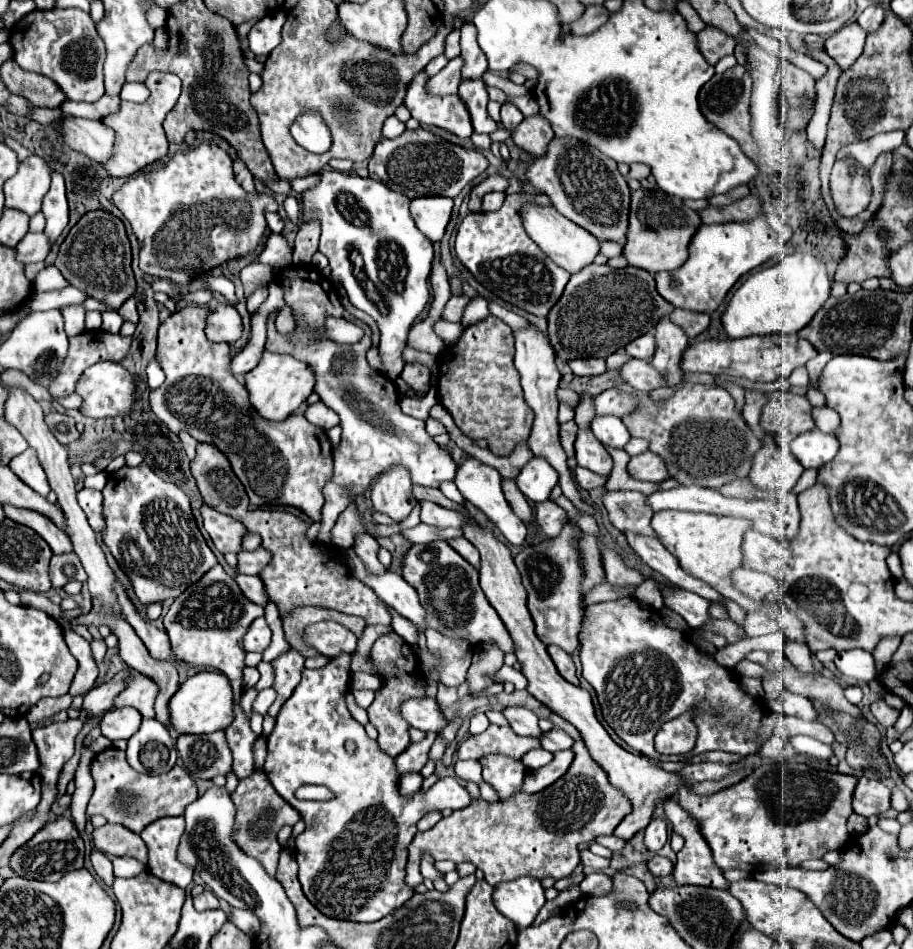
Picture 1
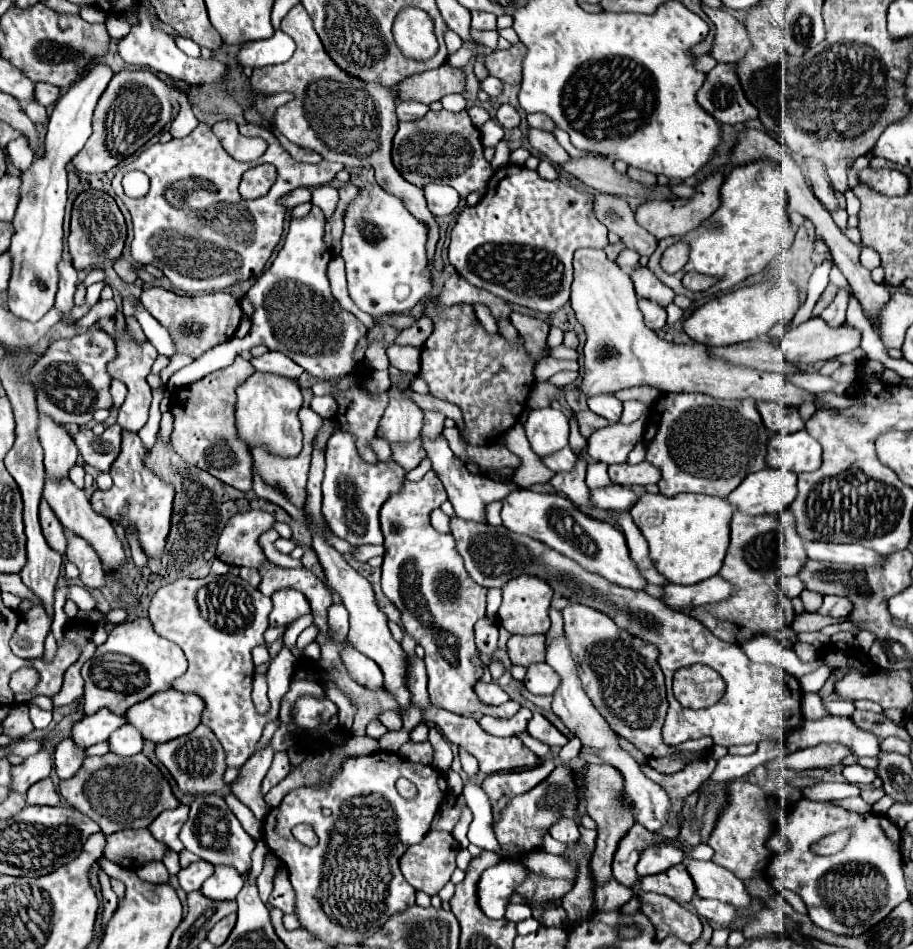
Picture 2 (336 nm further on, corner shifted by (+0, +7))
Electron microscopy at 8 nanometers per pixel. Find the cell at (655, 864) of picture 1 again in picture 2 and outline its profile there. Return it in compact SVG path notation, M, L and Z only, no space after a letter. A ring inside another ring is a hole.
M655 844L655 846L647 846L641 852L641 858L637 862L637 874L639 876L649 876L649 874L659 874L669 870L671 866L683 862L683 852L679 848L673 846L663 846L663 844Z

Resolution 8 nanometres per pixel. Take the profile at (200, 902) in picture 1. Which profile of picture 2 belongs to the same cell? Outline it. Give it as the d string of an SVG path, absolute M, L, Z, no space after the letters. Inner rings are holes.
M199 860L199 862L193 862L189 864L187 868L181 868L177 878L179 878L179 886L185 890L185 892L193 892L193 890L199 890L201 884L209 878L209 874L213 874L213 864L205 862L205 860Z

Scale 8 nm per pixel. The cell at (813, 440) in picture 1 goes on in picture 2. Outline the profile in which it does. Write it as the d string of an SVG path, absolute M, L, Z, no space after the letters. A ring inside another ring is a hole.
M807 430L785 436L775 434L767 444L765 462L769 468L791 470L795 474L813 472L821 466L821 446Z

